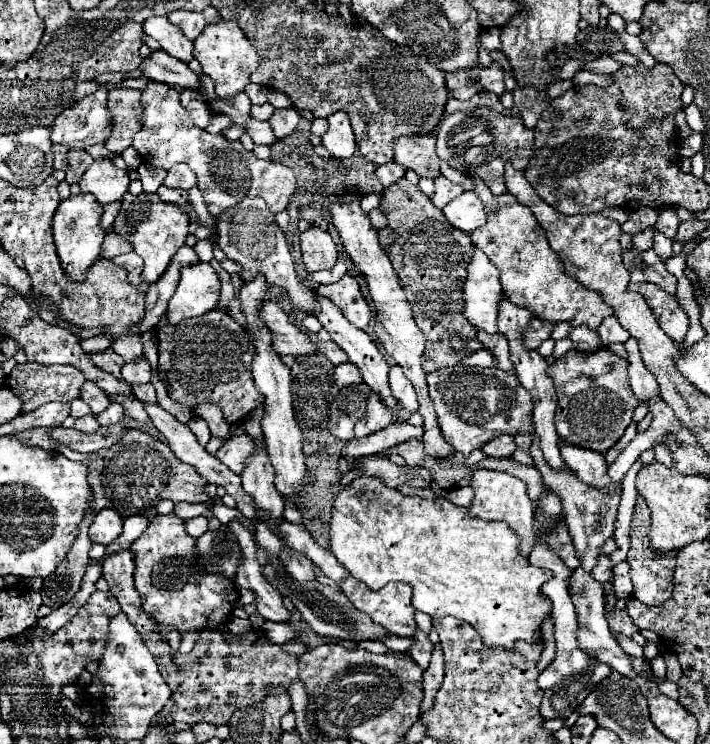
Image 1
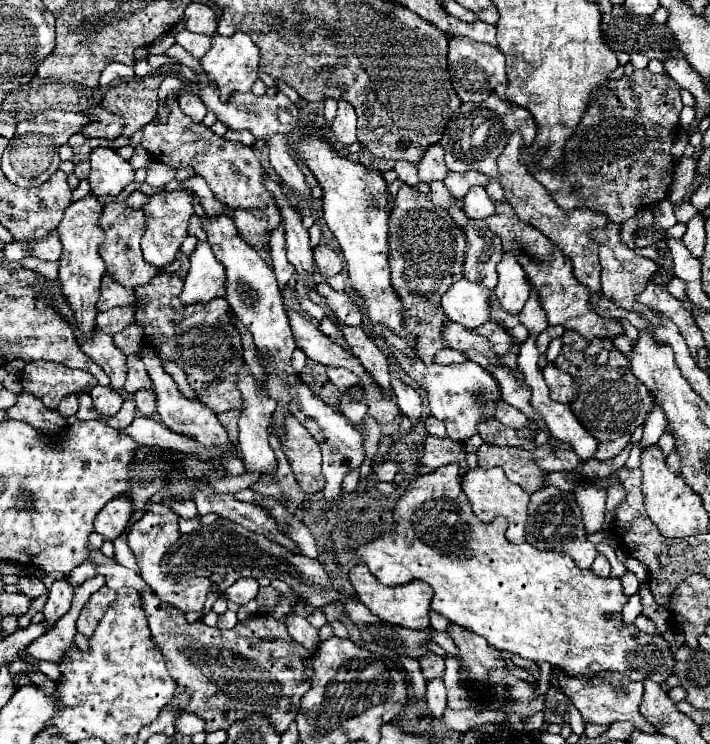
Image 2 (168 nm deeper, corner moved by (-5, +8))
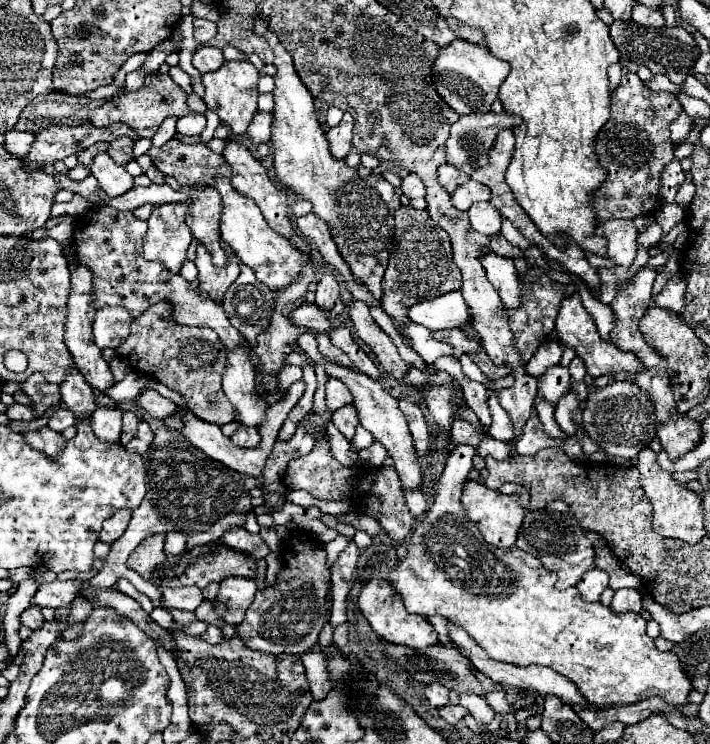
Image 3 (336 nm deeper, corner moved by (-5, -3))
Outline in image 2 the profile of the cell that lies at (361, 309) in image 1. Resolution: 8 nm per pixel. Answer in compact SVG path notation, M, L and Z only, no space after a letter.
M320 282L318 284L318 292L322 296L326 296L326 300L328 300L330 308L334 310L336 320L340 324L346 324L346 326L362 326L362 308L360 308L358 296L354 296L350 292L334 290L326 282Z

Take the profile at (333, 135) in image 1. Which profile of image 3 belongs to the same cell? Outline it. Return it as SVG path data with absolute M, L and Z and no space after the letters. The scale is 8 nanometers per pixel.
M344 113L344 119L326 131L326 139L330 145L330 153L336 159L346 159L346 155L352 149L352 115Z

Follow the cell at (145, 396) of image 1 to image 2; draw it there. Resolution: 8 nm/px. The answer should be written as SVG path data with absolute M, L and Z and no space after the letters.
M142 388L138 392L134 392L134 400L136 400L136 408L144 414L144 416L150 416L154 410L156 410L156 396L152 390L148 388Z

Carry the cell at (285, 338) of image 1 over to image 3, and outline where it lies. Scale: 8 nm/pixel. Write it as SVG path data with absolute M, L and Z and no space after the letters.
M330 361L326 363L326 373L330 377L336 377L336 379L344 381L348 385L348 389L352 391L352 395L356 399L356 411L358 411L362 427L366 427L374 435L374 439L380 441L386 447L388 455L394 459L394 467L396 467L396 471L400 475L402 491L420 489L422 487L422 473L420 473L420 465L418 465L418 459L416 459L416 449L414 449L414 443L412 443L412 435L408 431L406 417L398 409L398 401L378 381L370 379L364 373L346 369L342 365L334 365Z

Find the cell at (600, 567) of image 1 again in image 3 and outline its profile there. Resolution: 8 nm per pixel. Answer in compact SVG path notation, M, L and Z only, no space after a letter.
M596 567L586 571L586 575L582 575L582 579L576 583L580 597L586 601L598 601L606 587L608 587L608 573Z

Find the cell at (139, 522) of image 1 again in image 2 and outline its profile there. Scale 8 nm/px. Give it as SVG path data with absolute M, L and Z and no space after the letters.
M92 560L82 562L80 566L76 566L76 568L70 572L70 584L80 586L84 580L90 580L90 576L96 576L96 574L98 574L96 568L98 568L98 566L96 566Z

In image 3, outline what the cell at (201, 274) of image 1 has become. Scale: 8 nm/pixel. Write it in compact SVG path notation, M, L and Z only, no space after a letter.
M198 243L198 251L196 251L196 267L198 267L198 279L200 279L200 289L206 291L210 295L210 299L214 299L216 303L220 303L224 299L226 289L238 279L240 275L240 259L226 249L228 253L228 261L224 267L216 267L210 259L210 253L206 251L206 247L202 243Z

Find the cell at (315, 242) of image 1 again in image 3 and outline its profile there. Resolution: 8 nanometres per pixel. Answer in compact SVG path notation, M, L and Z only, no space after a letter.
M324 275L318 283L316 289L316 305L324 311L330 311L334 307L334 303L340 299L340 285L336 281L334 275Z

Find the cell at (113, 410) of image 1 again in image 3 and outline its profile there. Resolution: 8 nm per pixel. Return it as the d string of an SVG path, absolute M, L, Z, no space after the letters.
M124 411L122 421L124 421L124 425L122 425L122 437L120 437L120 443L126 445L126 443L136 435L136 429L138 429L140 419L136 417L136 413L132 413L132 411Z

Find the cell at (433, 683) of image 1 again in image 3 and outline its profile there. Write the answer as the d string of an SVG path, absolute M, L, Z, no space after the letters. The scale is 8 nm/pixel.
M446 705L444 709L440 709L440 713L442 713L442 717L444 717L448 723L456 725L456 723L468 713L468 709L462 707L462 705Z

